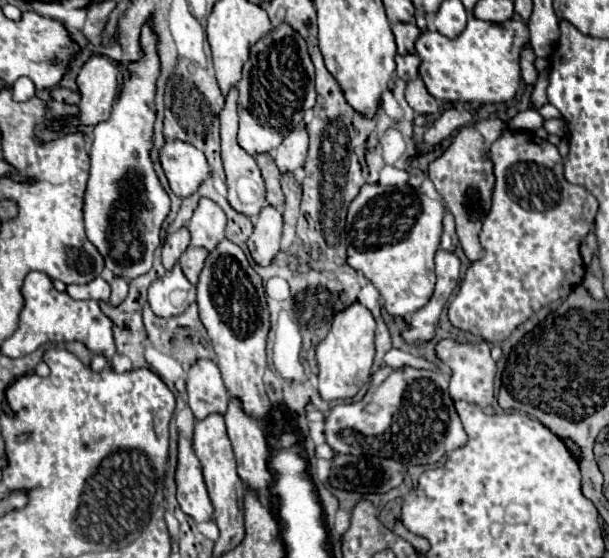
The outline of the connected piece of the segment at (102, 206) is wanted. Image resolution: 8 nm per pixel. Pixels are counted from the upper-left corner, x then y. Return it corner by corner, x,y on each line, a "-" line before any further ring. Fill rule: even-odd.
143,25
141,35
139,35
139,45
141,45
141,59
131,61
127,65
129,77
121,83
119,95
115,97
111,115
107,121
101,121
93,129
93,143
91,143
91,169
89,169
89,181
87,181
87,191
85,191
85,203
83,203
83,213
85,213
85,233
87,239
101,251
105,257
105,267
127,281
133,277
139,277
147,273
153,265
153,251
161,245
159,233
165,217
169,215
171,201
163,185
159,183
159,177
153,169
151,161
151,149
153,149
153,127
155,127
155,91
157,91
157,79
161,75
161,59
159,59
159,37
157,31
151,25

